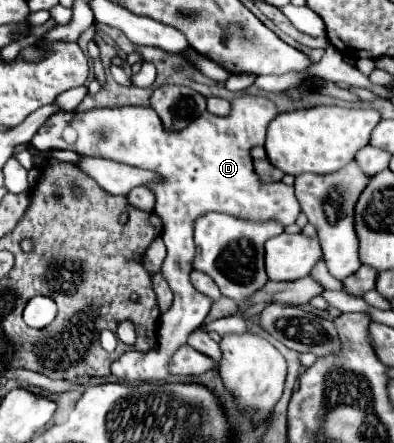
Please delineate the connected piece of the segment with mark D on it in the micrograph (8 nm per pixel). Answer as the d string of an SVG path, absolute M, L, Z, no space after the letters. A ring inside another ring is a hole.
M241 95L231 101L231 115L219 117L209 111L201 115L201 131L193 121L181 131L167 131L151 107L95 107L83 113L61 111L53 115L33 137L31 145L39 151L69 149L83 155L99 155L111 161L153 169L163 177L163 183L153 185L157 197L155 213L163 219L163 241L167 245L167 259L163 263L163 277L173 291L169 311L161 315L159 347L149 353L127 351L113 365L113 375L137 383L151 383L169 377L169 357L175 349L187 343L193 330L203 325L211 303L209 297L197 293L189 281L191 263L195 257L193 221L207 211L229 213L243 219L267 221L277 219L283 225L293 225L299 215L299 201L293 187L285 183L263 183L253 169L251 149L265 143L265 131L271 119L277 117L277 105L263 95Z

